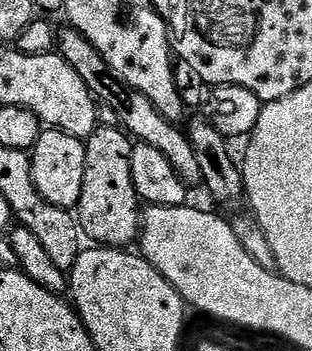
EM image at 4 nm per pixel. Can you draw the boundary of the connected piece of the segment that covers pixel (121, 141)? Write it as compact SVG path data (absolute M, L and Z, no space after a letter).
M101 125L84 142L84 189L80 189L76 218L87 240L104 247L129 248L129 243L139 238L142 226L140 200L132 181L134 143L131 136L118 127Z

